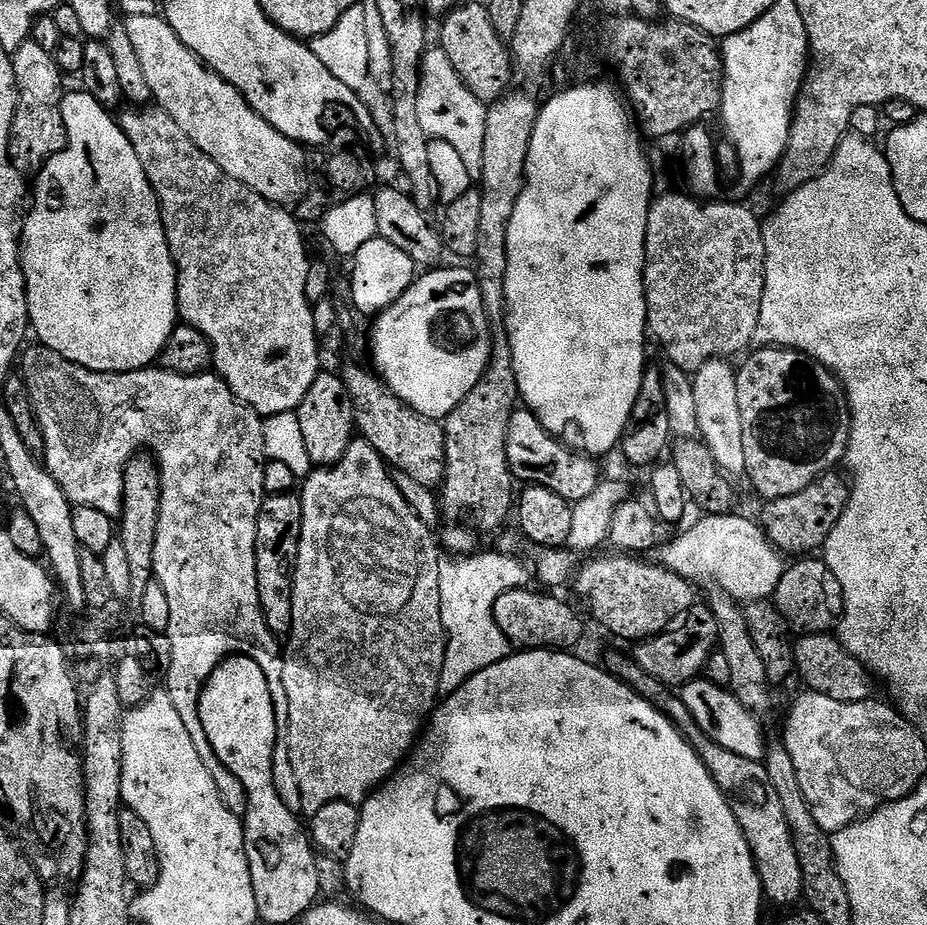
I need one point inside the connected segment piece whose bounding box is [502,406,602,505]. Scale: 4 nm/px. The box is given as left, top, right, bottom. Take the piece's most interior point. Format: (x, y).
(534, 456)

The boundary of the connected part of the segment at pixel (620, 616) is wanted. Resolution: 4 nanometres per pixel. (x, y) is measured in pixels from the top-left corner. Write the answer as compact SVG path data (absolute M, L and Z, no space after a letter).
M632 554L597 555L581 567L574 577L576 592L584 599L588 612L620 640L643 642L667 632L697 603L693 581L684 580L659 562L647 564Z

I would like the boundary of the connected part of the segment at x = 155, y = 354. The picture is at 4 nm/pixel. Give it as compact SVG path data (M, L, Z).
M83 90L69 91L60 104L60 109L66 122L68 145L58 154L54 154L54 158L50 158L40 176L40 204L36 208L36 216L32 216L32 220L24 218L22 222L20 265L26 278L28 322L31 331L40 339L37 341L43 347L54 350L54 354L62 354L62 358L91 372L133 372L139 368L153 367L159 361L160 351L166 346L178 323L176 267L172 261L170 246L166 242L160 203L150 186L150 178L146 178L146 170L142 170L142 162L138 162L138 154L134 154L134 146L130 146L130 138L126 138L117 117L109 109L103 108L89 92Z

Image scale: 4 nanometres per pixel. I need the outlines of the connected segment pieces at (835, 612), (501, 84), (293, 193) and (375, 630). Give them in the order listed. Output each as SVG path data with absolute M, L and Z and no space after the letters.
M800 558L793 564L796 564L793 568L792 565L785 567L782 582L778 582L778 590L774 597L774 605L777 611L780 612L787 627L792 630L797 628L797 633L831 633L839 625L840 618L844 614L844 595L838 578L834 578L834 574L828 569L828 565L820 558Z
M483 3L463 4L443 17L439 47L444 49L446 58L450 58L454 70L458 70L462 82L474 95L485 102L498 100L514 84L512 57L505 41L496 35L487 7Z
M163 15L129 16L123 21L126 34L130 34L130 42L134 50L138 50L138 58L142 62L142 71L146 73L146 82L150 82L152 99L161 108L165 108L178 122L182 130L186 130L186 138L209 156L230 178L242 182L254 194L266 198L272 204L291 205L299 201L306 191L306 152L295 140L286 138L270 122L262 119L246 102L246 98L230 82L226 82L217 72L212 72L188 47L181 42L178 34L168 25Z
M363 438L353 439L344 457L333 468L316 468L303 481L298 495L302 502L302 534L296 570L292 573L292 630L286 637L288 648L286 644L282 652L282 686L286 690L288 703L290 766L294 770L294 778L300 791L300 812L310 818L330 802L363 805L369 793L379 788L404 763L417 743L426 721L437 707L436 696L438 697L440 692L440 675L446 658L448 635L442 622L442 598L438 578L442 552L438 547L437 537L435 540L432 537L433 529L427 528L410 510L406 498L402 498L398 490L389 465L380 457L378 450L370 446L370 442Z

